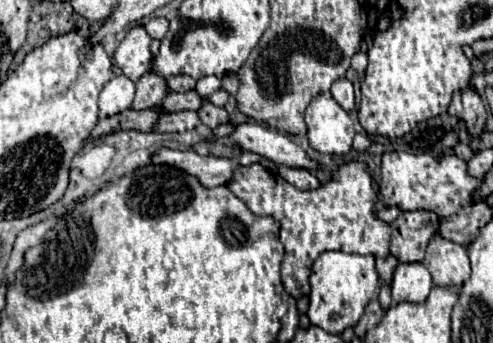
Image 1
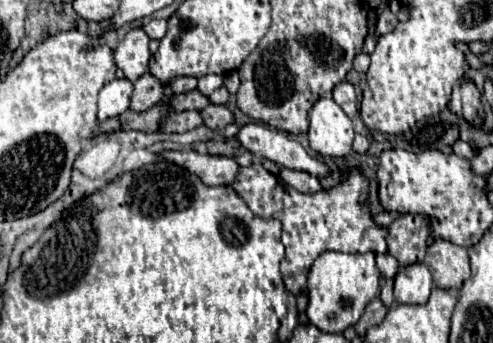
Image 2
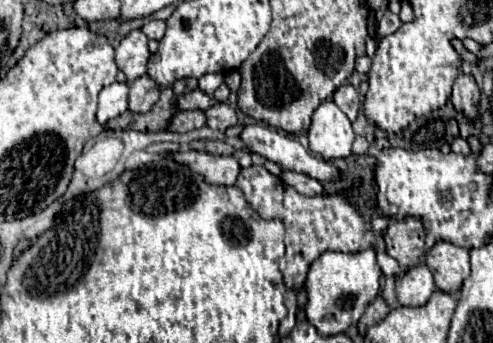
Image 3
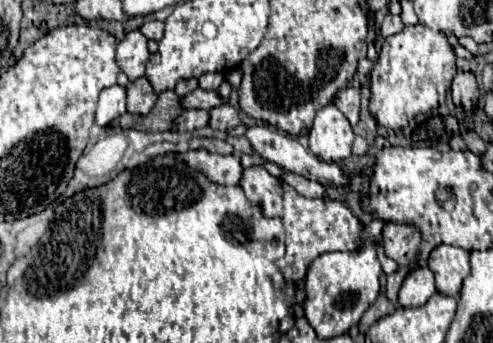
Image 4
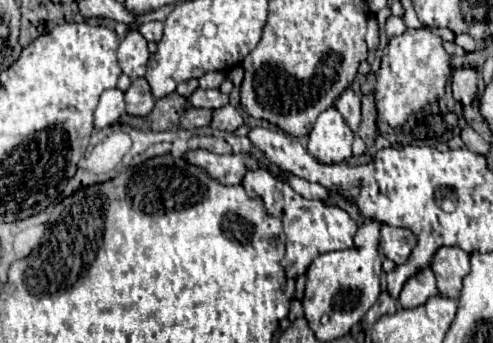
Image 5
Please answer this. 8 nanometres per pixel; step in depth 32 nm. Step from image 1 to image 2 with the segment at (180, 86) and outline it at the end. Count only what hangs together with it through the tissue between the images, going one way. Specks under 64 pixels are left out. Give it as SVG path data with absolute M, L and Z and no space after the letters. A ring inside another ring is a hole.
M180 76L180 78L174 78L170 80L168 84L172 88L174 94L182 94L182 92L190 92L196 88L196 78L190 78L190 76Z

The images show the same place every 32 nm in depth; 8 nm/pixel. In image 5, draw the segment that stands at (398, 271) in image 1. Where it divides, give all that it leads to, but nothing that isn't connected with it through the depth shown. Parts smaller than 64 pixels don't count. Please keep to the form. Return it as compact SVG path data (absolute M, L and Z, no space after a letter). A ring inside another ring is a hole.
M422 268L418 274L406 280L398 302L404 308L416 308L416 306L422 306L430 296L436 296L436 294L438 294L438 288L436 288L436 278L432 270Z

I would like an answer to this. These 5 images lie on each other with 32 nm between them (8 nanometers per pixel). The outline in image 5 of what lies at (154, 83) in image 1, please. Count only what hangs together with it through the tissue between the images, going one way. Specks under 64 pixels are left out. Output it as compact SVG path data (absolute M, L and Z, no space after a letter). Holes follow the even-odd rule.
M138 78L130 84L126 90L126 112L134 116L148 116L148 112L154 108L156 98L152 96L152 90L146 82L146 78Z

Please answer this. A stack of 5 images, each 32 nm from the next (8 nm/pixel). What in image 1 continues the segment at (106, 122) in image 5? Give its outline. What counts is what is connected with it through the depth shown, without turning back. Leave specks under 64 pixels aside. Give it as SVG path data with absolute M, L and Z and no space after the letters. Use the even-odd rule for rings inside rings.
M120 74L120 76L114 76L102 90L100 94L100 114L102 116L112 116L112 114L118 114L126 108L132 106L132 100L134 100L134 82L128 80L128 76Z

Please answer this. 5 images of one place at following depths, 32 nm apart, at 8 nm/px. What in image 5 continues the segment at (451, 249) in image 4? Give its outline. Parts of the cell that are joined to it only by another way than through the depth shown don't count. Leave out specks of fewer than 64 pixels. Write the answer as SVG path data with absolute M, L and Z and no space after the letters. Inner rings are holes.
M442 246L434 252L430 268L436 274L438 292L442 296L456 298L464 276L470 272L470 256L462 248Z

